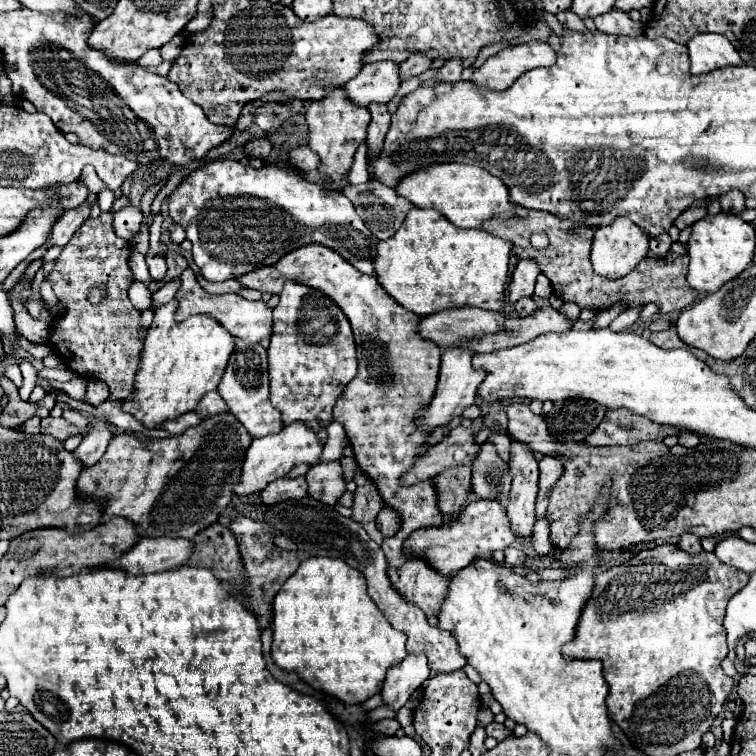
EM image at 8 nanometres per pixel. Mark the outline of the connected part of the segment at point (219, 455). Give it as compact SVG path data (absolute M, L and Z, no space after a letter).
M224 412L210 420L202 420L198 426L162 440L142 440L134 434L122 432L110 440L108 450L100 458L100 462L82 470L78 478L78 492L94 498L108 498L102 522L114 514L132 520L136 524L138 536L192 538L200 530L216 524L222 510L230 504L234 486L240 482L242 462L250 442L252 436L248 436L246 428L230 412Z

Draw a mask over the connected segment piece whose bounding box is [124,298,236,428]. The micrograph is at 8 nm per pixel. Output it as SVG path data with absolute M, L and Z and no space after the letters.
M176 298L154 310L154 322L144 340L140 372L136 374L136 396L126 400L124 410L132 412L144 426L156 428L168 418L176 418L196 408L196 400L208 390L216 390L234 352L234 336L208 314L196 314L184 322L174 322Z

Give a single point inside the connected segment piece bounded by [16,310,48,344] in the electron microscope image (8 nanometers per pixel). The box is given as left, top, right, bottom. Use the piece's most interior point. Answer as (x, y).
(35, 330)

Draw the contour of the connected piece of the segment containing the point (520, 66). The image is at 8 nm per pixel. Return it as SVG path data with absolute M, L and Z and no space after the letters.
M530 40L524 44L508 46L498 54L490 56L480 68L474 70L472 80L482 88L504 90L520 74L538 66L552 66L554 62L556 62L556 52L550 48L548 42Z

